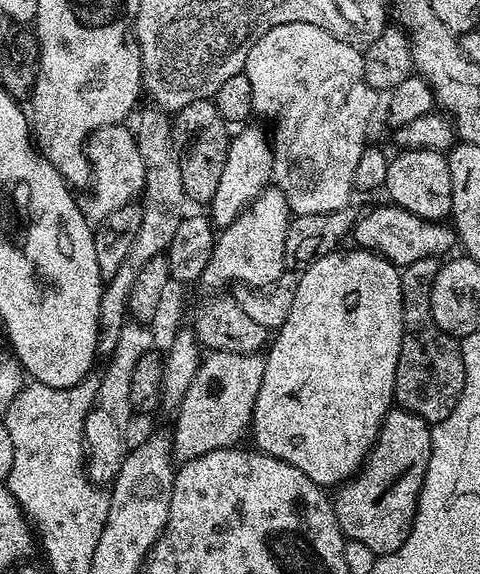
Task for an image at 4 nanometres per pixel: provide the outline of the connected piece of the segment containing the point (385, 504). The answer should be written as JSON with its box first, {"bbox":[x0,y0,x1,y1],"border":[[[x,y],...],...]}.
{"bbox":[332,410,431,557],"border":[[[390,410],[365,464],[353,478],[340,484],[332,496],[335,517],[345,538],[363,541],[378,557],[399,549],[413,528],[427,461],[431,461],[430,424],[410,411]]]}

